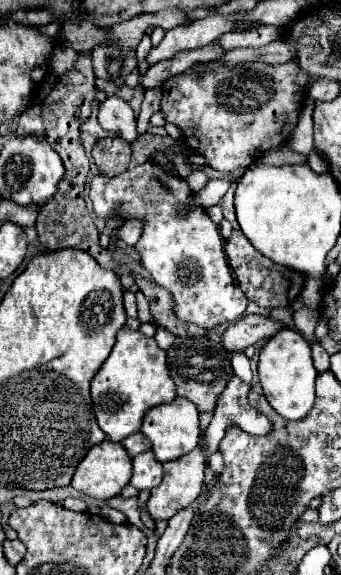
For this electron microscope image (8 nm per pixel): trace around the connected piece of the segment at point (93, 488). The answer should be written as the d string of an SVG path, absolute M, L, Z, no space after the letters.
M104 439L84 455L72 477L72 487L94 499L116 497L132 477L132 457L122 443Z

